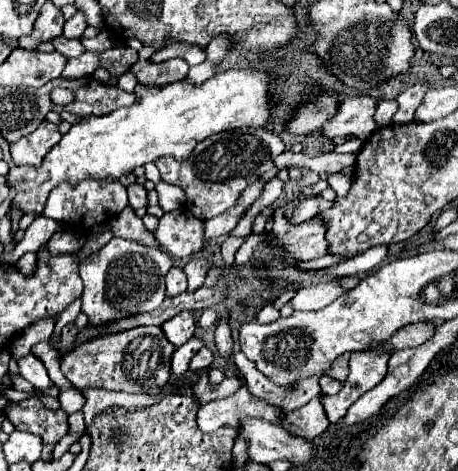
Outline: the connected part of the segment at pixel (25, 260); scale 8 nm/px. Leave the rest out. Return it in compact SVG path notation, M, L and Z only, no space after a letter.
M33 252L23 254L17 262L17 268L23 270L23 274L31 274L31 270L35 270L35 254Z

